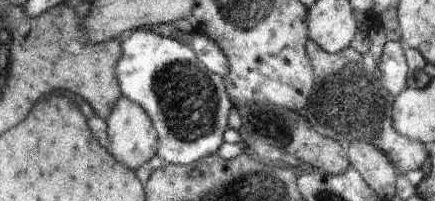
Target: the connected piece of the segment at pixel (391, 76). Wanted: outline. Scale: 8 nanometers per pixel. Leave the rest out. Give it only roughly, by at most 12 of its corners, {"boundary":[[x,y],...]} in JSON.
{"boundary":[[387,41],[379,69],[396,96],[408,86],[403,44]]}

